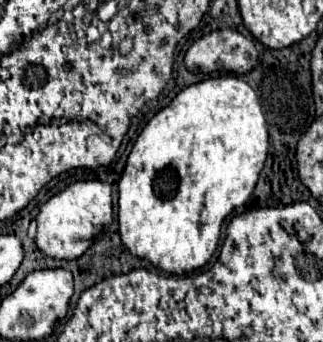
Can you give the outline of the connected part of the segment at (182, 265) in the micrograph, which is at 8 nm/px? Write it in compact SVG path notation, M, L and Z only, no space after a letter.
M212 77L212 79L206 79L206 81L200 81L200 83L194 83L190 87L186 87L184 91L180 91L172 103L168 107L164 107L160 113L156 113L148 125L142 129L142 133L138 135L130 155L128 155L128 161L126 161L126 167L124 167L124 173L118 181L118 233L122 237L122 243L124 247L140 257L140 259L146 259L150 261L152 265L168 271L168 273L176 273L176 275L184 275L184 273L190 273L190 271L196 271L200 267L204 267L212 253L216 251L216 245L218 245L218 237L220 237L220 227L222 227L222 221L238 207L238 205L244 205L248 201L248 197L252 195L254 191L254 185L258 181L258 175L264 167L264 161L266 161L266 155L268 155L268 127L266 127L266 119L264 119L264 113L262 113L262 105L260 105L260 99L258 95L254 93L254 89L238 79L238 77Z

